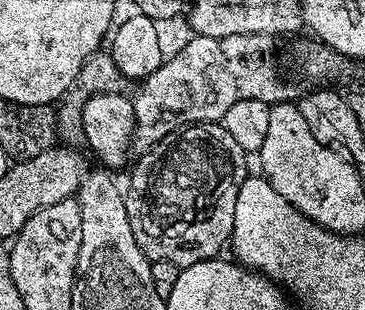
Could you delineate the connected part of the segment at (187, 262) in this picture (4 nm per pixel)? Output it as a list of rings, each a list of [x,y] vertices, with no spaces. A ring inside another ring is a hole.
[[[204,122],[201,124],[189,124],[186,128],[178,128],[176,132],[171,132],[165,138],[161,138],[161,142],[157,142],[152,148],[146,149],[140,156],[143,157],[136,162],[135,169],[131,172],[131,181],[128,182],[127,188],[125,184],[127,217],[129,218],[129,226],[133,226],[133,238],[137,238],[137,246],[141,246],[141,250],[147,255],[148,260],[173,262],[181,270],[194,269],[195,264],[202,260],[216,259],[222,253],[219,251],[222,248],[226,249],[228,247],[231,238],[233,210],[237,210],[237,194],[249,177],[249,170],[247,170],[248,153],[243,152],[241,146],[237,146],[237,141],[230,136],[229,130],[223,128],[222,123]]]

